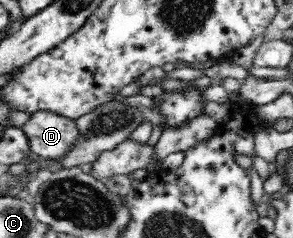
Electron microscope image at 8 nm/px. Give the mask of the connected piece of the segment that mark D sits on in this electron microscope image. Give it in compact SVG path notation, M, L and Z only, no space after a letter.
M50 111L31 113L21 129L29 138L31 151L50 161L69 153L80 137L75 120Z

